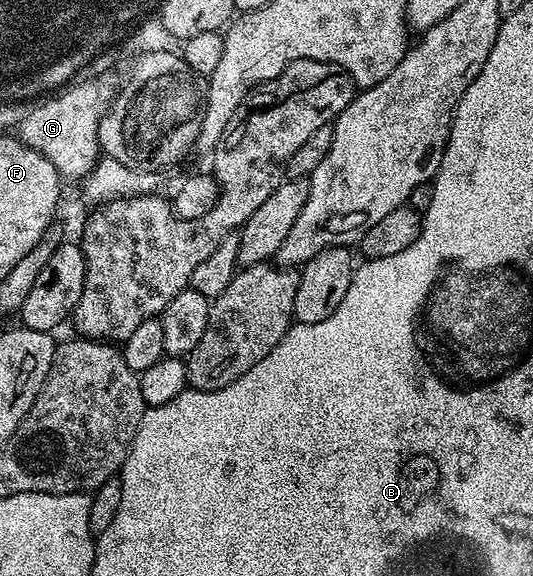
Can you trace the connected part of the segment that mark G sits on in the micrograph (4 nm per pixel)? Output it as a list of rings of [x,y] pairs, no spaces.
[[[88,78],[77,86],[69,85],[55,96],[45,97],[25,113],[18,127],[18,137],[30,149],[46,156],[60,174],[61,179],[79,178],[84,180],[95,167],[102,151],[98,140],[98,124],[112,105],[114,86],[104,78]]]

